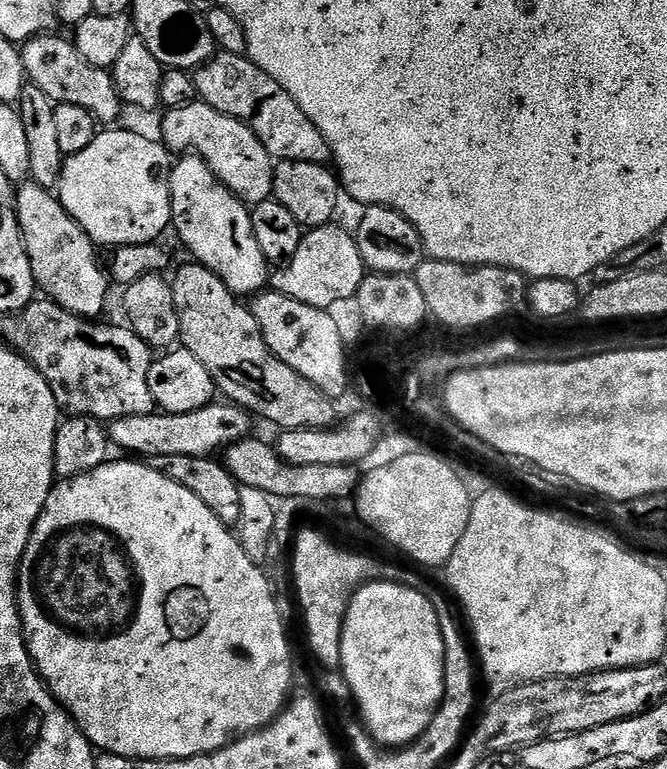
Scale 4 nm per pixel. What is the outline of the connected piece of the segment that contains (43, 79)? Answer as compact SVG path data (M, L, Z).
M41 34L28 40L20 48L25 77L42 90L56 104L82 106L104 126L112 126L120 119L122 101L109 69L95 68L78 54L71 39L63 40L60 34Z

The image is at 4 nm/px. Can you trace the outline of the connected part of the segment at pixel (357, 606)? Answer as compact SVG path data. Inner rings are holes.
M373 580L371 584L364 584L352 596L352 601L348 604L348 613L344 619L344 633L342 634L342 654L340 655L339 667L342 669L344 681L347 684L351 699L355 707L360 707L359 719L362 721L367 733L373 737L376 743L385 749L399 750L407 748L417 738L424 733L426 726L434 718L438 706L444 697L444 659L446 658L446 646L442 638L442 630L438 622L438 614L434 606L428 601L427 595L421 589L411 588L405 584L396 584L393 580Z

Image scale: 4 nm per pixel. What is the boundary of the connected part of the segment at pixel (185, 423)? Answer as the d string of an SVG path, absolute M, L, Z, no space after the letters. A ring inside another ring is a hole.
M213 402L202 410L190 414L169 416L159 410L145 416L127 416L111 421L107 425L108 438L113 445L121 448L121 453L131 454L136 458L165 456L166 454L190 454L191 456L212 456L221 450L227 450L239 440L249 439L254 423L253 417L231 402Z

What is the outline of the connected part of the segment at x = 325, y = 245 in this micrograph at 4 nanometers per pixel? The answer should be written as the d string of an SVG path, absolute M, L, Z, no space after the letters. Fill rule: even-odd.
M335 223L303 233L297 253L271 273L270 284L275 291L294 298L306 306L335 309L335 304L352 300L366 275L362 254L358 254L356 237L351 231L336 228Z

